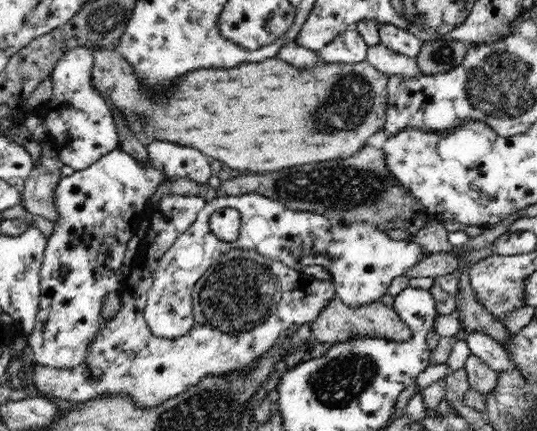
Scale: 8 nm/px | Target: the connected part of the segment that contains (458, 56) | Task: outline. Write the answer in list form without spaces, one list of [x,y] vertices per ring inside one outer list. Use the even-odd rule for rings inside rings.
[[[435,36],[422,41],[415,61],[424,75],[450,72],[464,60],[466,52],[466,46],[462,41],[448,36]]]

